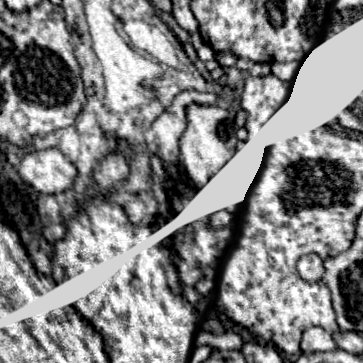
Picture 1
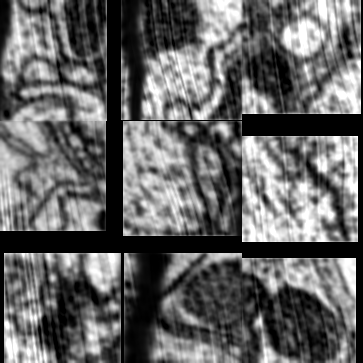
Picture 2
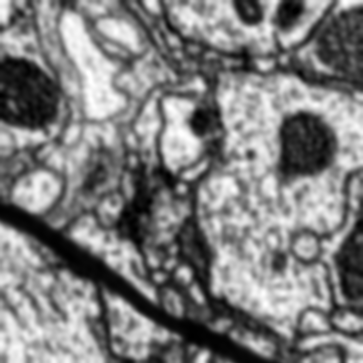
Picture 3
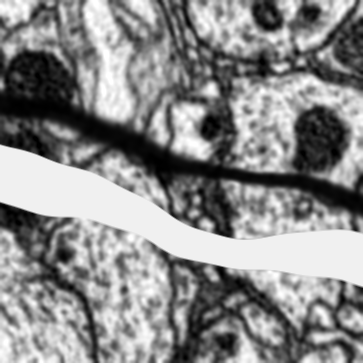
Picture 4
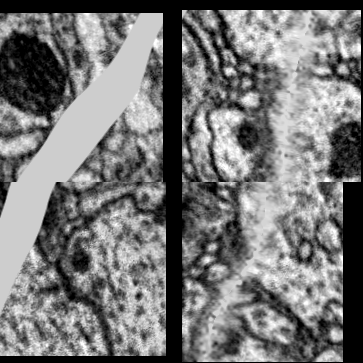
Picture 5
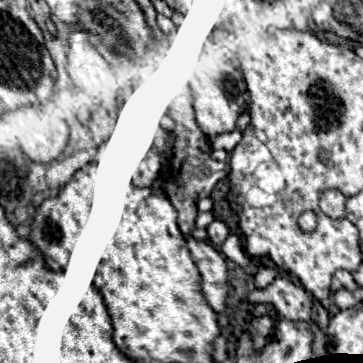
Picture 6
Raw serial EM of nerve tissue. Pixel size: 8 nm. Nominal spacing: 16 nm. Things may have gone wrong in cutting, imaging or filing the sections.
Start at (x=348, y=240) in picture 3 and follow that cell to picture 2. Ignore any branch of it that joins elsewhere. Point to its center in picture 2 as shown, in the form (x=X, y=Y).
(x=86, y=6)

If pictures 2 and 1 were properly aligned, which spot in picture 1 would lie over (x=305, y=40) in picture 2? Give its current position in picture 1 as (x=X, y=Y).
(x=51, y=173)

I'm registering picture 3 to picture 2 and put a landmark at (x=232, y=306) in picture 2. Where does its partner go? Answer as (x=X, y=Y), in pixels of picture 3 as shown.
(x=358, y=52)

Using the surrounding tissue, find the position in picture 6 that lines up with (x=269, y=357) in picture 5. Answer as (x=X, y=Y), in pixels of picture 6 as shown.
(x=297, y=336)

